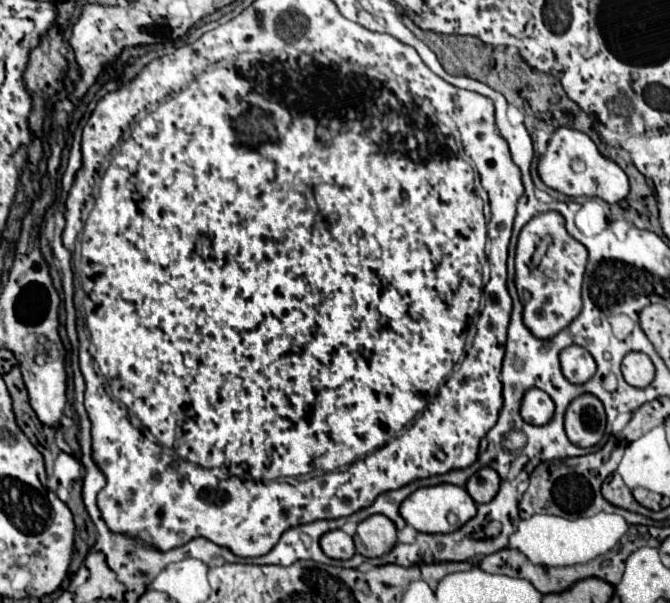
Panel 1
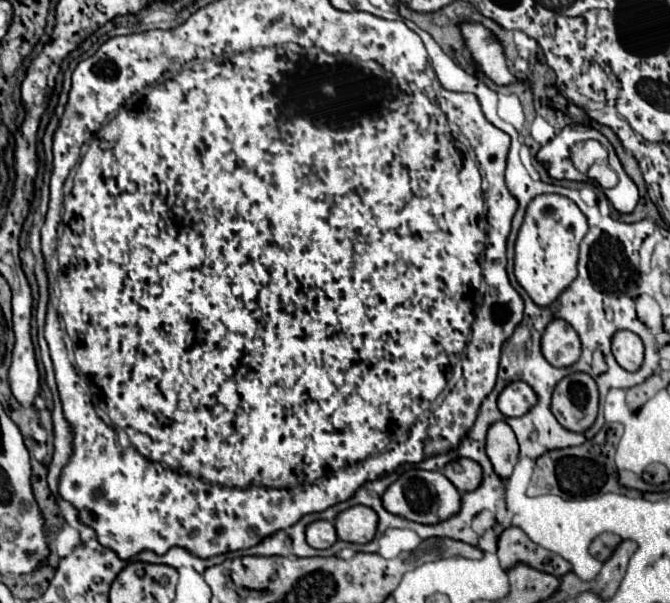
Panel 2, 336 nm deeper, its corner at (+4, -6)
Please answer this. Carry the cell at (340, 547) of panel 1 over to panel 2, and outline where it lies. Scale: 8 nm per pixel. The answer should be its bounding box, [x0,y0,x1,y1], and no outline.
[307,520,337,548]

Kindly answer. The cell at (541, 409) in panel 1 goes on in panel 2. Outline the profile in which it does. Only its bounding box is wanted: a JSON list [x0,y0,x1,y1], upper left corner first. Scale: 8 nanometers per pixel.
[499,382,537,418]

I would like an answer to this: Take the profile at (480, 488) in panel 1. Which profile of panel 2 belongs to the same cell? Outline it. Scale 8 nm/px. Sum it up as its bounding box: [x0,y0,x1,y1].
[443,458,483,494]

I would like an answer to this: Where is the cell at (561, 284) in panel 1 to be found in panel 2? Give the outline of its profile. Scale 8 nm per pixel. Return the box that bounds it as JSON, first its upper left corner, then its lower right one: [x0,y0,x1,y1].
[515,194,587,306]

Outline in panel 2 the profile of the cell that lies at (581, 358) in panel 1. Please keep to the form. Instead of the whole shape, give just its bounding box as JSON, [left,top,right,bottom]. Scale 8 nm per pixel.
[541,320,581,368]

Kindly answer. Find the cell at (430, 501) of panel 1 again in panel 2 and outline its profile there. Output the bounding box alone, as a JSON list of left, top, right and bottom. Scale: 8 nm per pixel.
[383,468,461,524]

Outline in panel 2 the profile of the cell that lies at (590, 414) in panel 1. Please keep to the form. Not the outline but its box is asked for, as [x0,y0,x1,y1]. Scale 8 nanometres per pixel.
[551,374,599,432]

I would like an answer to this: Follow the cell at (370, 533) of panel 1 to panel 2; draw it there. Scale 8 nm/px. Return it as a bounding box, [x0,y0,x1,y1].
[335,506,377,544]

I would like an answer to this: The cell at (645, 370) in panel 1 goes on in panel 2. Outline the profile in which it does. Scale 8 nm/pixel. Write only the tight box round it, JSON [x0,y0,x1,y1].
[613,330,643,372]

